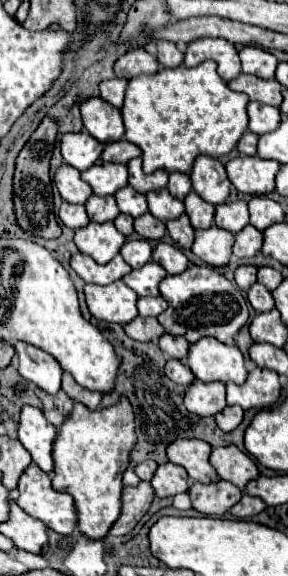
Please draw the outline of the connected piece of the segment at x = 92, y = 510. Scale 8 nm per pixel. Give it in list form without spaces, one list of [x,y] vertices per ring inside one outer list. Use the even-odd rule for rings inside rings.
[[[120,396],[116,404],[100,410],[90,410],[80,402],[74,402],[72,412],[64,418],[54,440],[52,458],[52,486],[70,492],[76,508],[76,528],[92,538],[104,538],[108,528],[120,514],[122,492],[122,468],[128,468],[130,452],[136,446],[136,422],[134,412],[126,396]]]

